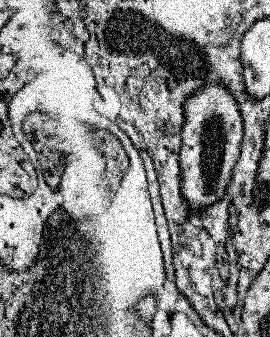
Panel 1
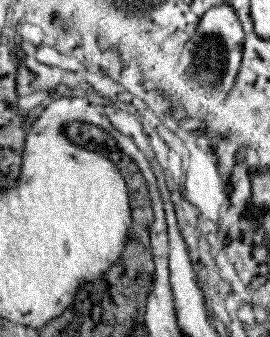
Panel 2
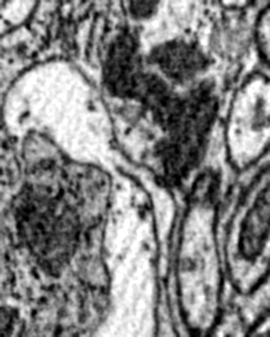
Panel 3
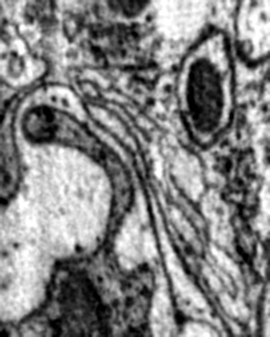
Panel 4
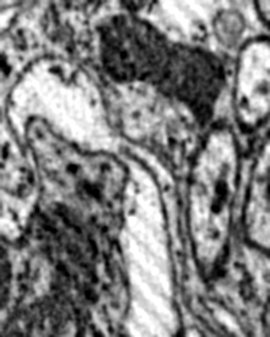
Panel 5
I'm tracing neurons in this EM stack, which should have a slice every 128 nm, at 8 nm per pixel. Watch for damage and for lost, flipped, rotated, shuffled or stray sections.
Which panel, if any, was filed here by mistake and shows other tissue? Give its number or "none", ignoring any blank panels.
none

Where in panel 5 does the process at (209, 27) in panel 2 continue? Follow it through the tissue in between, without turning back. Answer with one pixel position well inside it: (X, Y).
(214, 183)

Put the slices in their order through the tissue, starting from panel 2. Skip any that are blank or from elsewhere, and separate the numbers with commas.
2, 4, 1, 5, 3

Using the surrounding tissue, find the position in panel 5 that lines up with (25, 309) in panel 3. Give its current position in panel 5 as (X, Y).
(42, 313)

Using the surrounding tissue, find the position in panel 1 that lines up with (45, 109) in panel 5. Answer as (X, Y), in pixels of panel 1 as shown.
(45, 111)

